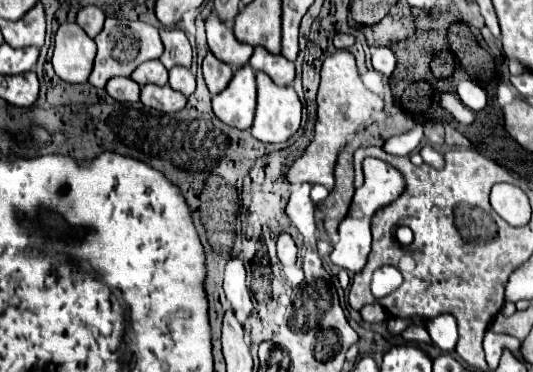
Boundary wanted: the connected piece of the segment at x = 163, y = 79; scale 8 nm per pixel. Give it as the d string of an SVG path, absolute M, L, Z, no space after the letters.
M151 60L151 62L143 62L133 74L131 78L139 84L157 84L157 86L165 86L167 84L167 68L159 62L159 60Z

